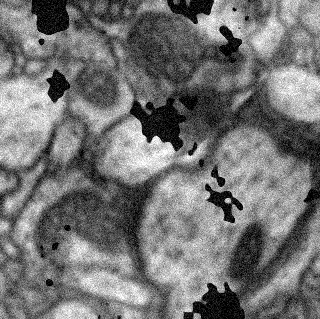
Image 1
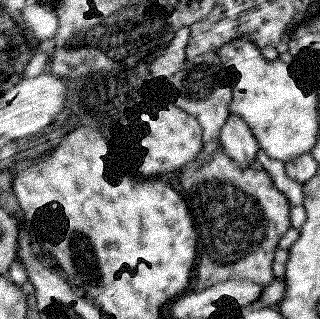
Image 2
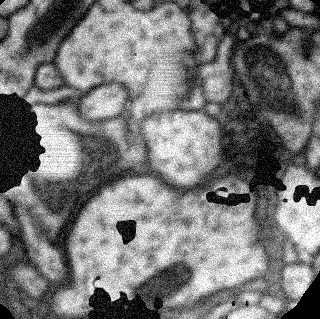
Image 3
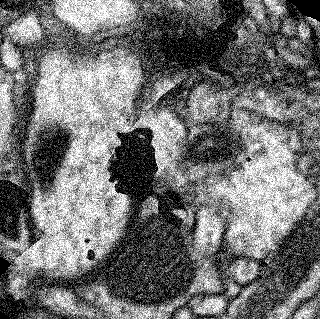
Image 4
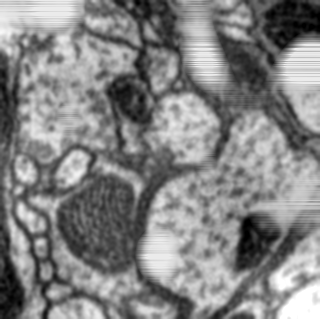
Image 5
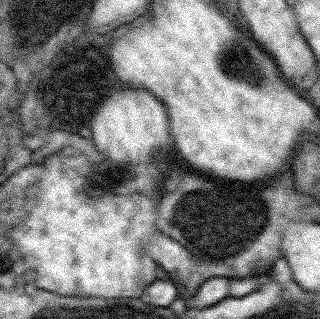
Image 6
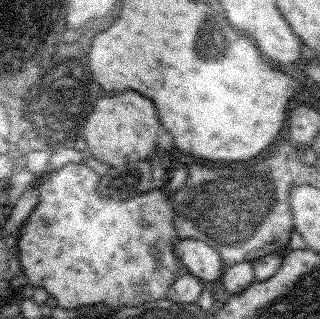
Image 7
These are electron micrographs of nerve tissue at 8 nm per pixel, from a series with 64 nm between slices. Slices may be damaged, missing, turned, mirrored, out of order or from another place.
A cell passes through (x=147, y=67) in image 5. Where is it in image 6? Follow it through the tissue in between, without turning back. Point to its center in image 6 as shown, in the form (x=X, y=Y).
(x=77, y=144)

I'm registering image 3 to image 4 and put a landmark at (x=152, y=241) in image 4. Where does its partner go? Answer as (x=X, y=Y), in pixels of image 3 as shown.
(x=94, y=164)

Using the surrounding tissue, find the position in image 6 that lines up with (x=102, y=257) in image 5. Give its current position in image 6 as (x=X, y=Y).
(x=252, y=226)

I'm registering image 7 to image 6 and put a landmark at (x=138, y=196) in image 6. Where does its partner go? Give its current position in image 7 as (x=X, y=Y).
(x=145, y=199)

